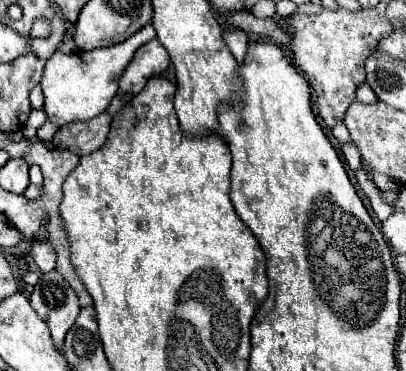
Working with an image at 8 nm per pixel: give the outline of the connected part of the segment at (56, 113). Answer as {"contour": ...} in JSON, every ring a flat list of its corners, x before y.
{"contour":[[147,24,131,38,127,38,123,44,111,48,99,48,95,52,73,52,73,54,63,54,61,50,57,50,47,60,41,82,45,94,45,112,49,120,59,126,65,126,73,120,89,120,105,112,111,98,119,92,119,78,125,72,127,64,131,62,133,54,137,52,139,46,147,44,153,38,155,30,151,28,151,24]]}

